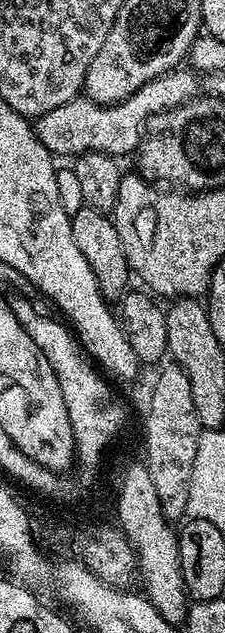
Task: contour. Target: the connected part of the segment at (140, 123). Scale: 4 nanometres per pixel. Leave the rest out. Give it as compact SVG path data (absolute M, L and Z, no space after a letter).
M174 70L139 86L126 100L118 104L97 104L84 94L78 94L63 106L58 106L50 113L36 117L33 133L47 146L54 157L69 156L76 158L82 152L105 152L108 156L122 158L136 153L142 135L152 116L158 116L169 108L179 106L183 102L198 95L198 73L192 70Z

